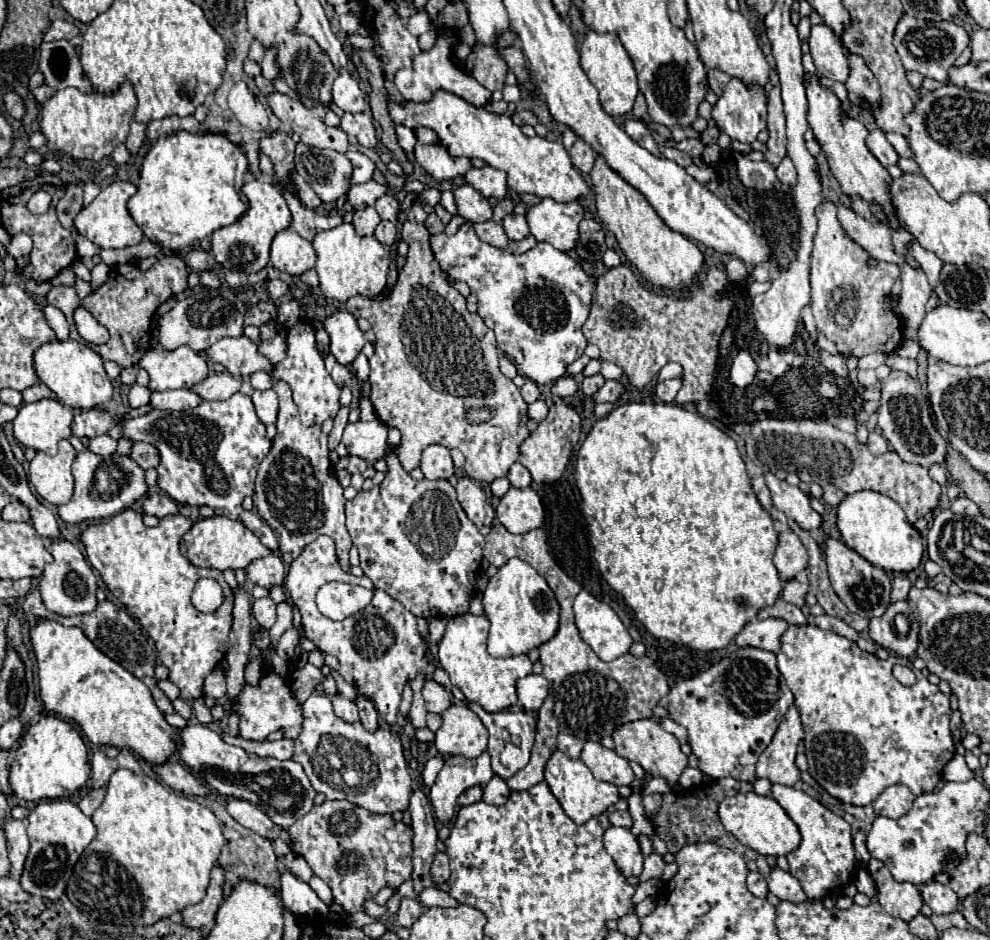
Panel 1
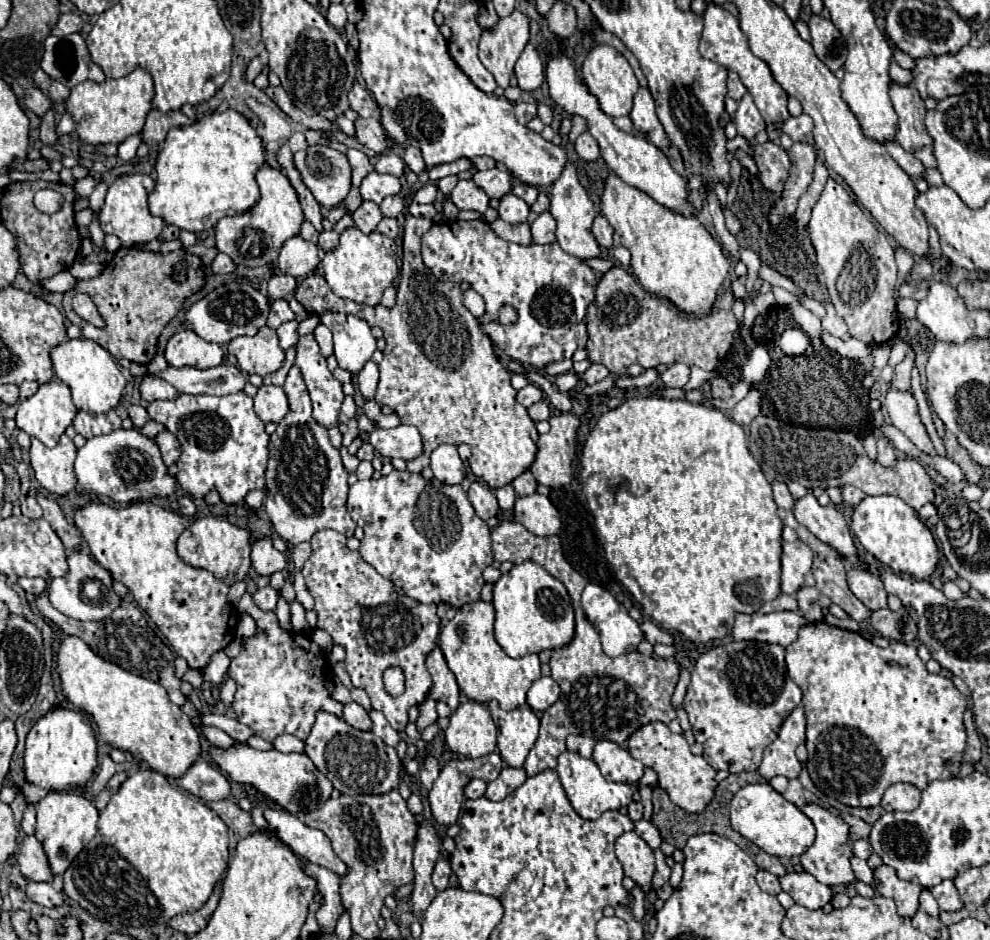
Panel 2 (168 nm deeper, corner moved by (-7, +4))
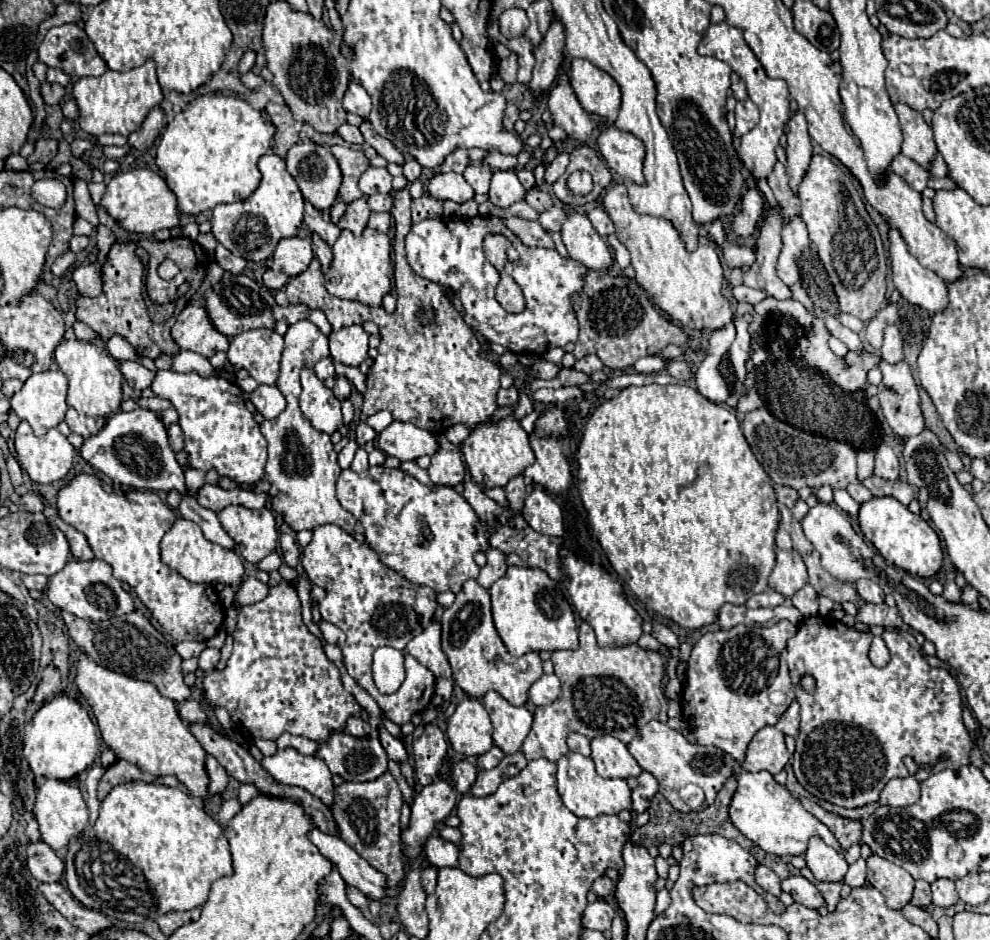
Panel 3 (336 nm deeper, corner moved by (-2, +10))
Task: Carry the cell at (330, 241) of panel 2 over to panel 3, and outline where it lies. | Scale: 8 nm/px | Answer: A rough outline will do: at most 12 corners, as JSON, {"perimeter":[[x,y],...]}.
{"perimeter":[[312,236],[314,254],[326,274],[332,262],[332,248],[320,236]]}

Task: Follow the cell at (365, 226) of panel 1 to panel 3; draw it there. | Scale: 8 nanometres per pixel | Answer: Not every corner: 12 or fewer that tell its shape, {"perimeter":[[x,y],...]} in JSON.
{"perimeter":[[364,198],[348,204],[340,230],[362,234],[370,208]]}

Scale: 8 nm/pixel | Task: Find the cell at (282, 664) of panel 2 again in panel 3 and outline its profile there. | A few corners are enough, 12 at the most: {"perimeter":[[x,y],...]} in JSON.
{"perimeter":[[282,580],[240,610],[204,698],[248,740],[360,716]]}

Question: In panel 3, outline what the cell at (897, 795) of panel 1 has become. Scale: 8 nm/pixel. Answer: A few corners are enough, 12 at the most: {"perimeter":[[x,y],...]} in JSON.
{"perimeter":[[914,776],[890,780],[878,802],[910,806],[920,798]]}

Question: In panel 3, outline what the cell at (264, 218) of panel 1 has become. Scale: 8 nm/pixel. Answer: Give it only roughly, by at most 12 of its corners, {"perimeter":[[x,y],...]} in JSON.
{"perimeter":[[264,154],[260,186],[212,212],[234,256],[266,260],[302,226],[284,158]]}

